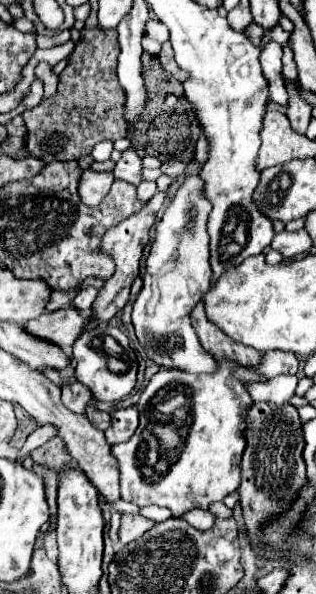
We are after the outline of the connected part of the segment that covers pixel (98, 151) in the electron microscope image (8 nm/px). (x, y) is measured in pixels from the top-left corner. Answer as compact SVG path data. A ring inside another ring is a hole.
M98 142L98 144L94 146L94 150L92 150L90 156L92 156L96 162L104 162L104 160L110 158L110 152L112 152L112 142Z

